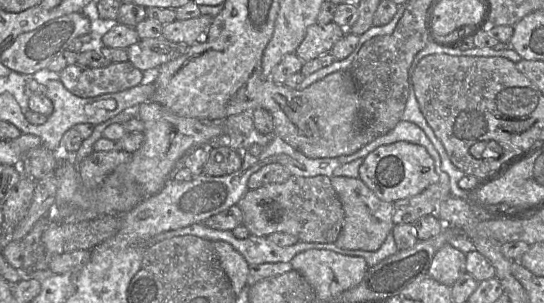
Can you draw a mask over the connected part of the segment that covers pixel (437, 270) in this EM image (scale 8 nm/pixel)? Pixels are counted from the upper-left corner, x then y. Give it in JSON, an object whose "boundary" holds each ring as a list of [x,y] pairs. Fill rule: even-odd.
{"boundary":[[[447,243],[436,252],[428,275],[437,282],[451,287],[465,272],[465,265],[466,254]]]}

